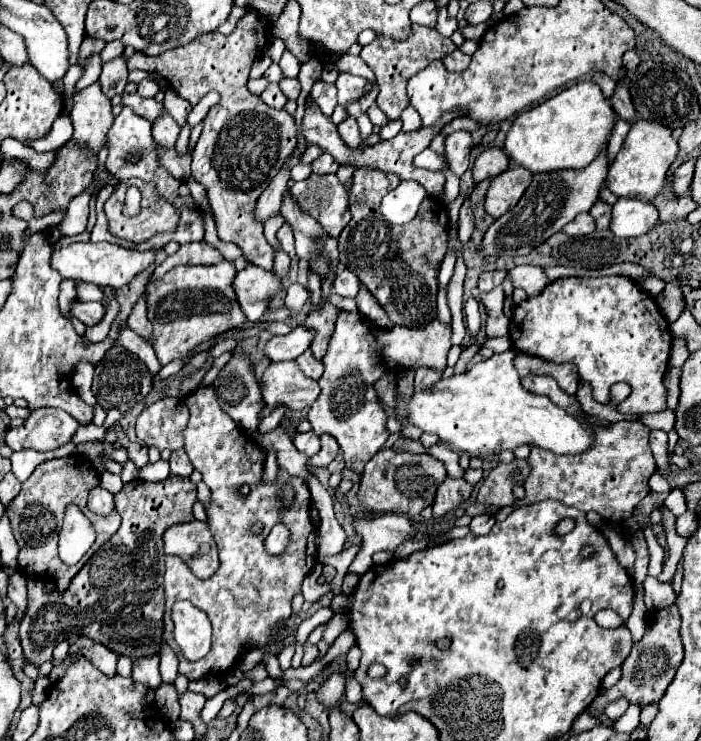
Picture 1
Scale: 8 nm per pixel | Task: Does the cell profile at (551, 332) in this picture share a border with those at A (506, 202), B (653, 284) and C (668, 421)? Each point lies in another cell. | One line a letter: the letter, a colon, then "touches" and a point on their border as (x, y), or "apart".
A: apart
B: touches (646, 291)
C: touches (653, 413)

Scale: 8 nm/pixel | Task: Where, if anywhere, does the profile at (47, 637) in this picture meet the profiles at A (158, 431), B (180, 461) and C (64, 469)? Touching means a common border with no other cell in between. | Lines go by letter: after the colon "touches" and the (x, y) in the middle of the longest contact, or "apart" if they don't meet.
A: apart
B: touches (179, 475)
C: touches (92, 554)

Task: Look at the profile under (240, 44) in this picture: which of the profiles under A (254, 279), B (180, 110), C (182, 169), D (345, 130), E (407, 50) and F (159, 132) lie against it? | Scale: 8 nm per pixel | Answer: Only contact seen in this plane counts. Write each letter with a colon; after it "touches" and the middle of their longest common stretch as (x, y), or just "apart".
A: touches (260, 266)
B: touches (180, 95)
C: touches (190, 165)
D: apart
E: apart
F: apart

